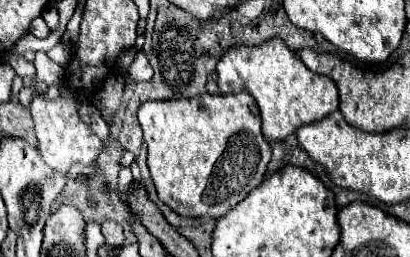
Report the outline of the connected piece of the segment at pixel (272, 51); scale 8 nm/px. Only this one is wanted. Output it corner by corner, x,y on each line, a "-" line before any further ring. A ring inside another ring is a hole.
271,38
257,46
235,46
225,50
217,62
217,84
221,94
235,94
247,90
255,96
261,120
263,134
271,140
283,140
293,134
299,126
311,124
325,118
339,108
339,90
335,82
323,74
313,74
301,62
301,58
287,48
281,38

